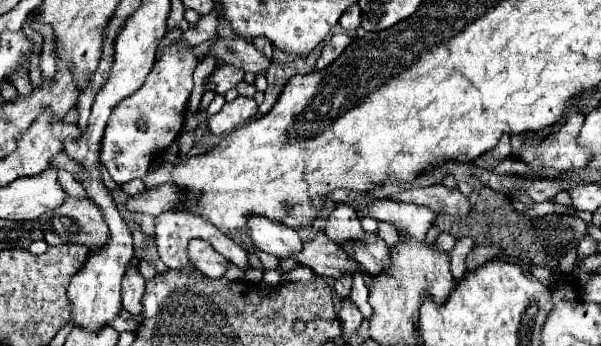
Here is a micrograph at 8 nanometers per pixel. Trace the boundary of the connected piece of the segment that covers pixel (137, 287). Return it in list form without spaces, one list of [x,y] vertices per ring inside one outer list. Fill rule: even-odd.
[[[131,263],[123,275],[123,285],[121,285],[123,309],[127,309],[131,315],[139,315],[143,293],[145,293],[145,279],[139,273],[137,265]]]

